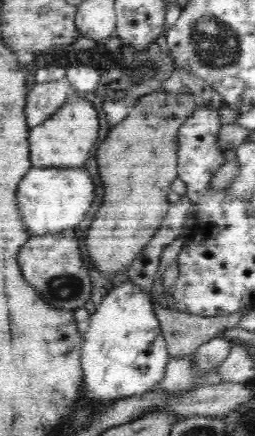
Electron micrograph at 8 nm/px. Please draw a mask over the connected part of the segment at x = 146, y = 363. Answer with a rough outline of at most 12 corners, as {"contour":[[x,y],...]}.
{"contour":[[125,281],[81,349],[97,404],[155,389],[171,358],[150,293]]}

